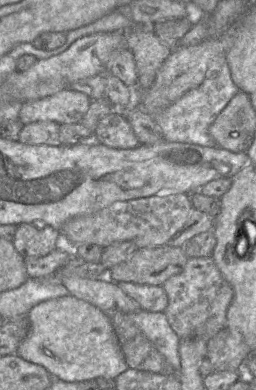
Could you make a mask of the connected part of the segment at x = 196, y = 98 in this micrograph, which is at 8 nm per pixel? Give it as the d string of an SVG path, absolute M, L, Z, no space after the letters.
M226 56L215 58L206 72L204 81L186 92L170 106L154 116L163 139L169 142L196 144L204 147L217 147L209 134L209 127L228 102L240 91L233 82Z

